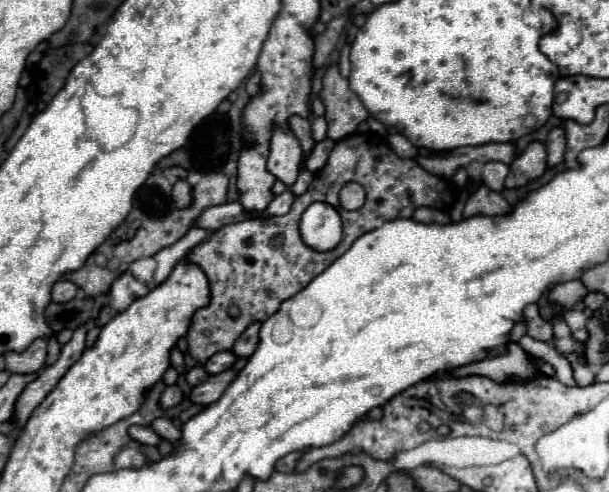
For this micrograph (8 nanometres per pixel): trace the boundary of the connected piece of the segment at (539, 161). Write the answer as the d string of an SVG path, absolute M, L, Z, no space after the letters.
M531 142L513 162L505 180L507 188L517 188L533 178L539 178L547 168L547 150L541 142Z

